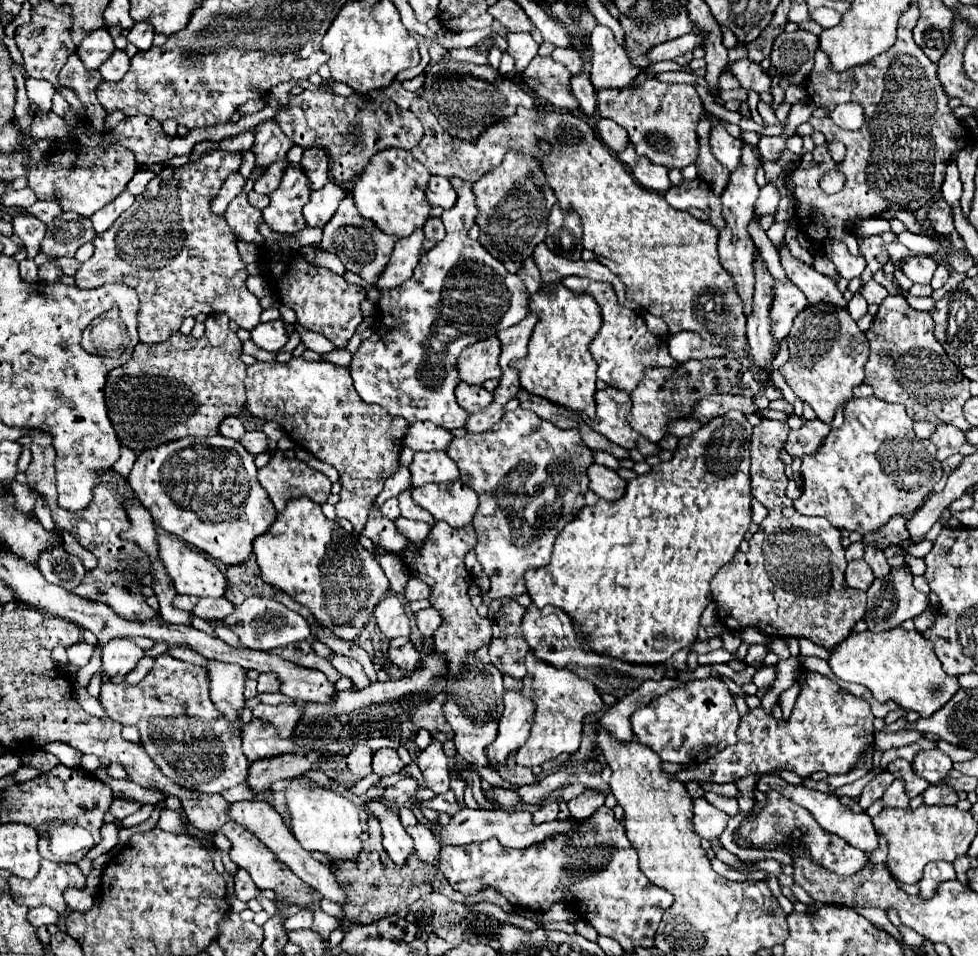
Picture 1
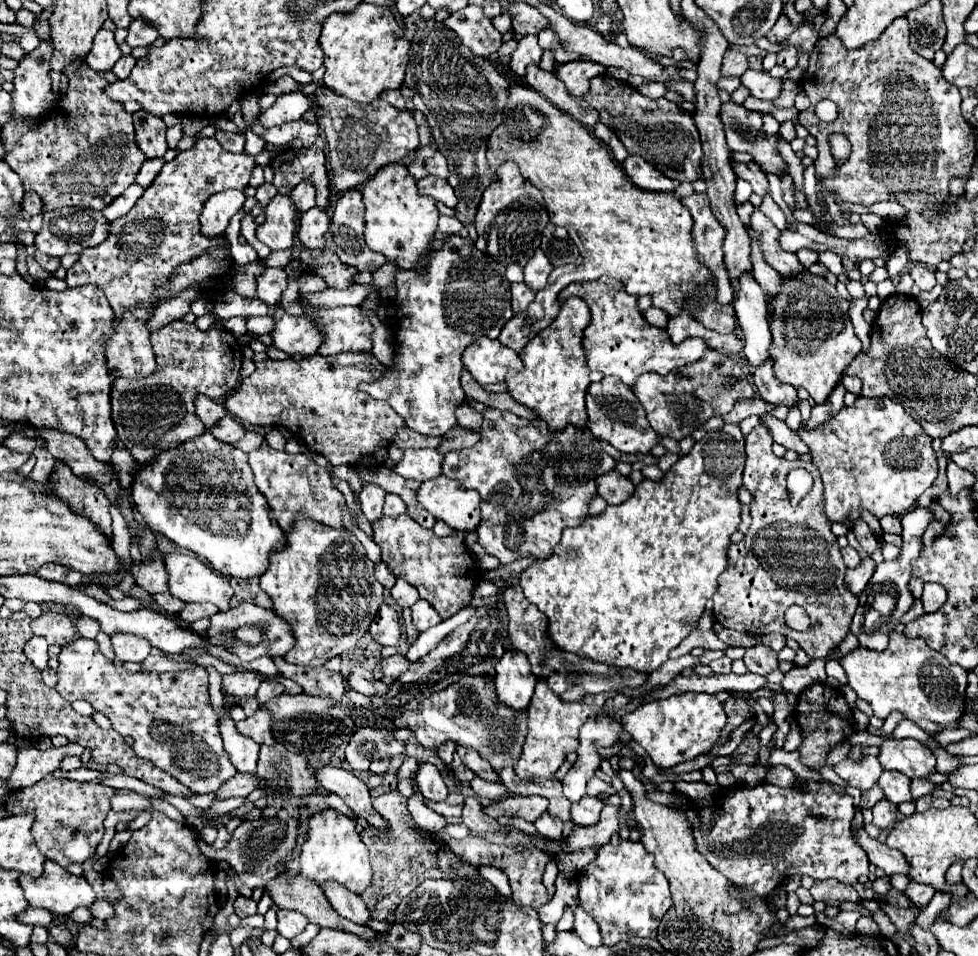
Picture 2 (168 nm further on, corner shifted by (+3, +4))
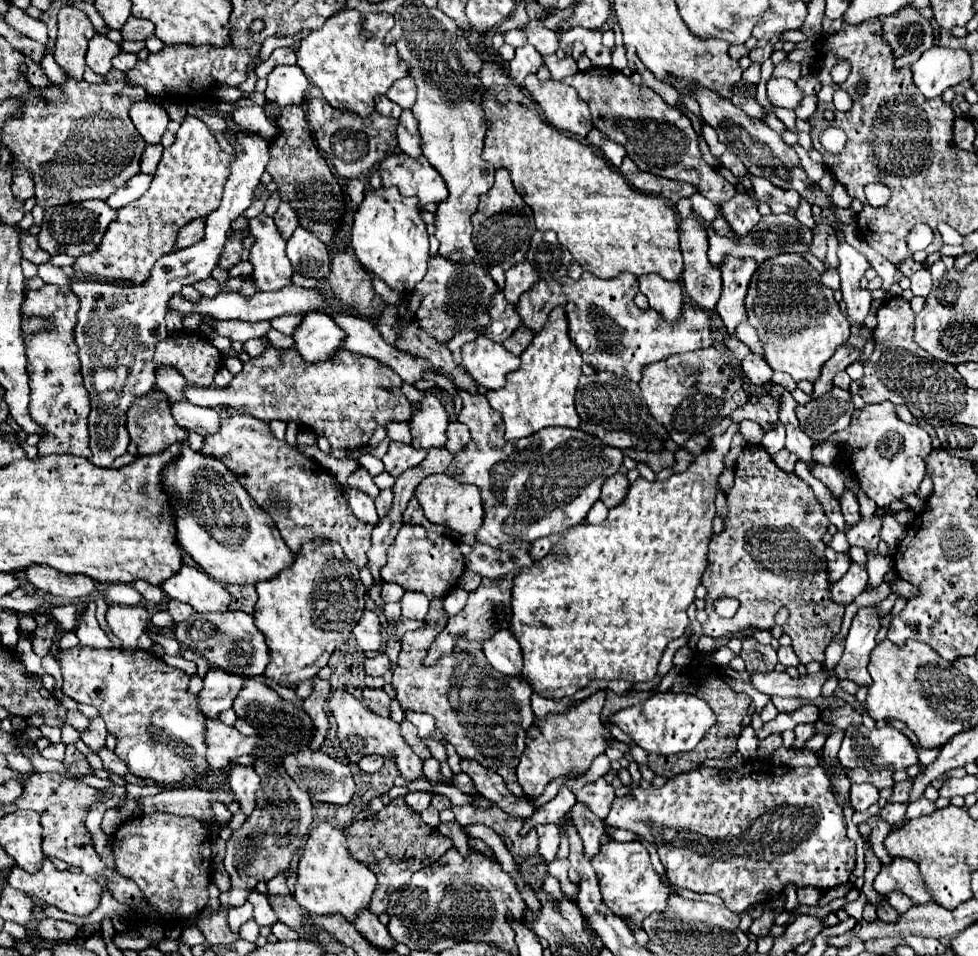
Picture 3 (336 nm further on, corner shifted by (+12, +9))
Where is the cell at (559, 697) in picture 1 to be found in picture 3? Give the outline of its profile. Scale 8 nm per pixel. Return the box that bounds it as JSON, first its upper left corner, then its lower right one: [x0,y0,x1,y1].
[516,690,612,798]

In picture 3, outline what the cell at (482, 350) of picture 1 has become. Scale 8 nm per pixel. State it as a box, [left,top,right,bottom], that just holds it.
[462,334,520,390]

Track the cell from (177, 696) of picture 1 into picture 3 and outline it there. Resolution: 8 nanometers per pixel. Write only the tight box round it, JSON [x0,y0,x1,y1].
[58,646,206,786]

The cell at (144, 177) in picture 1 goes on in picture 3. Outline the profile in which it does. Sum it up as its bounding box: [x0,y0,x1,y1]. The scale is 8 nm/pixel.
[142,144,162,174]

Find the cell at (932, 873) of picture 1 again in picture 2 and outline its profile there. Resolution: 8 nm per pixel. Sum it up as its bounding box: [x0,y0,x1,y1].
[903,883,935,907]

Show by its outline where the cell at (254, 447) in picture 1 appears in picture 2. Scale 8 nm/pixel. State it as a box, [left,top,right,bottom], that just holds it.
[211,417,245,443]

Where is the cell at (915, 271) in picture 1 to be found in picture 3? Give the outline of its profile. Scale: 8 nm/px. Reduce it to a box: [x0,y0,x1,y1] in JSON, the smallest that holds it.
[912,270,932,296]

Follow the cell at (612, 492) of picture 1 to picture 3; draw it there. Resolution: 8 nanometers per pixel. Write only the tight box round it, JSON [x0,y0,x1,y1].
[600,474,628,508]

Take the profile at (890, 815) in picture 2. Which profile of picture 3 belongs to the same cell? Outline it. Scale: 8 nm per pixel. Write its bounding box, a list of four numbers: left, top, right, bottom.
[868,816,892,866]

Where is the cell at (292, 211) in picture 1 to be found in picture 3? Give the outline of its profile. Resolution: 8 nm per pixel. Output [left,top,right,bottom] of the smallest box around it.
[248,218,294,292]

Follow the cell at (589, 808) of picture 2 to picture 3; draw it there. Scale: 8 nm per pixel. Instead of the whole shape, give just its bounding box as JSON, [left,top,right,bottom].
[572,804,604,860]

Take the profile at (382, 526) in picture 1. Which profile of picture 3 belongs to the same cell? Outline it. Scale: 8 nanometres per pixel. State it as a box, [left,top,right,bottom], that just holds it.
[348,468,378,498]

